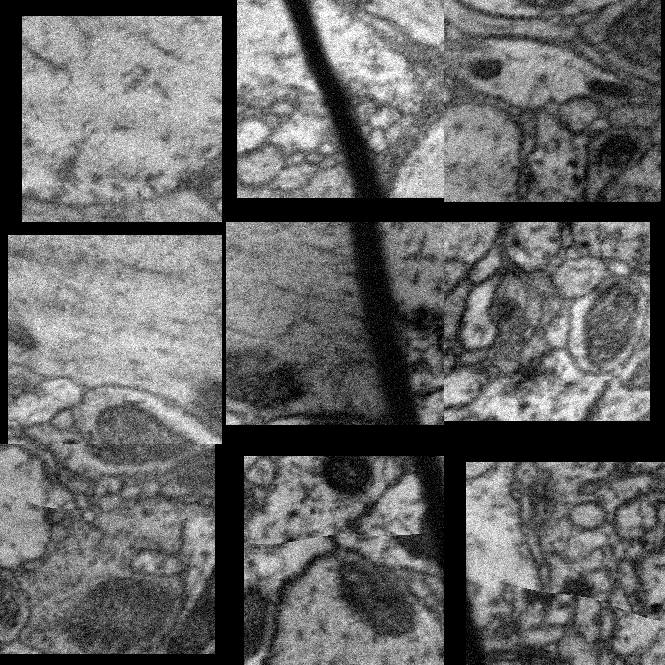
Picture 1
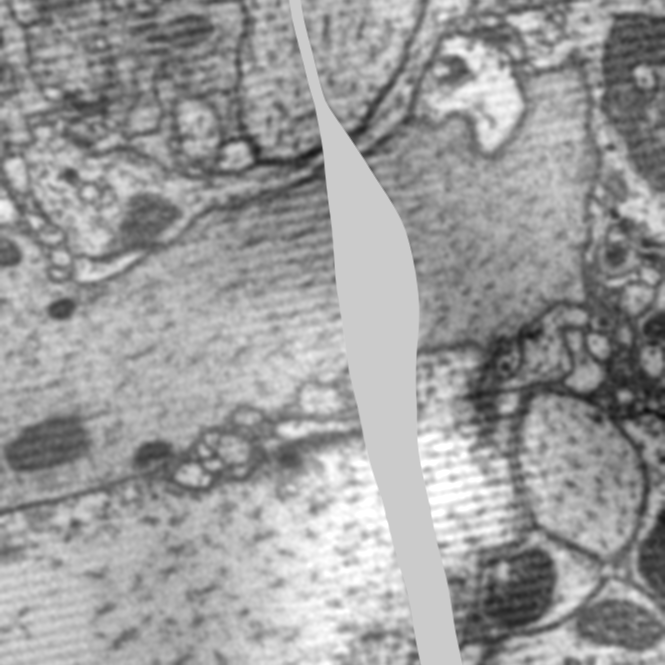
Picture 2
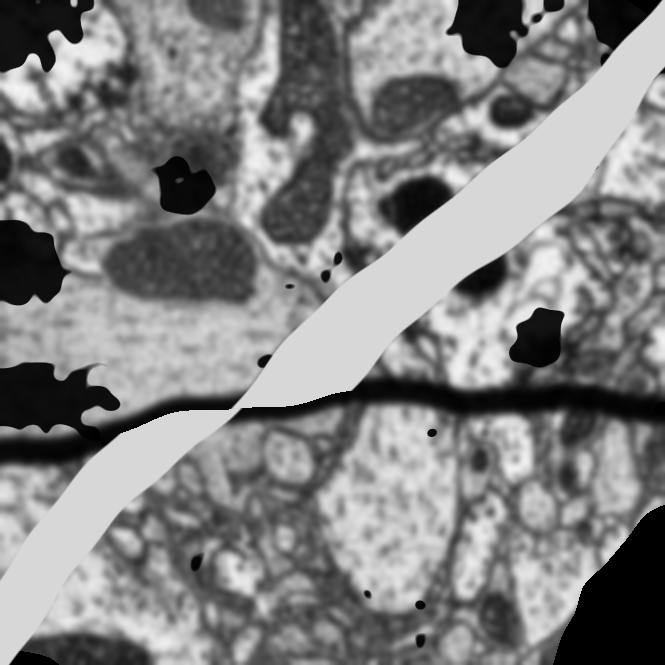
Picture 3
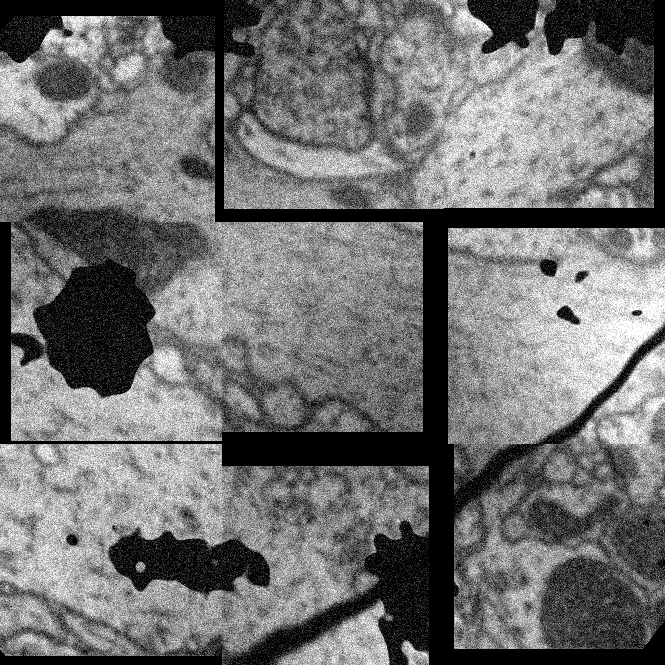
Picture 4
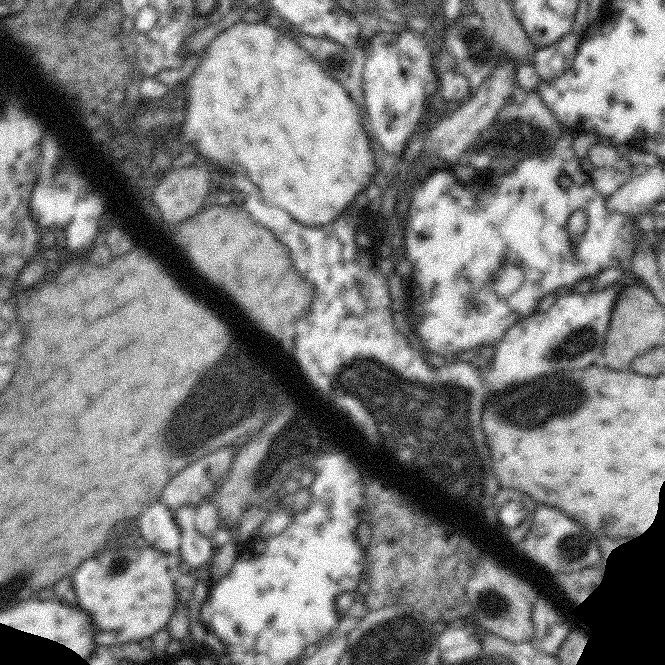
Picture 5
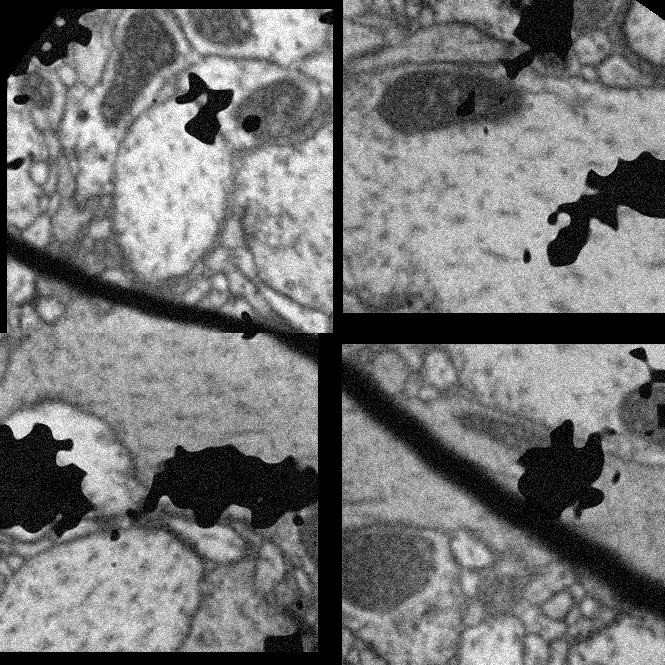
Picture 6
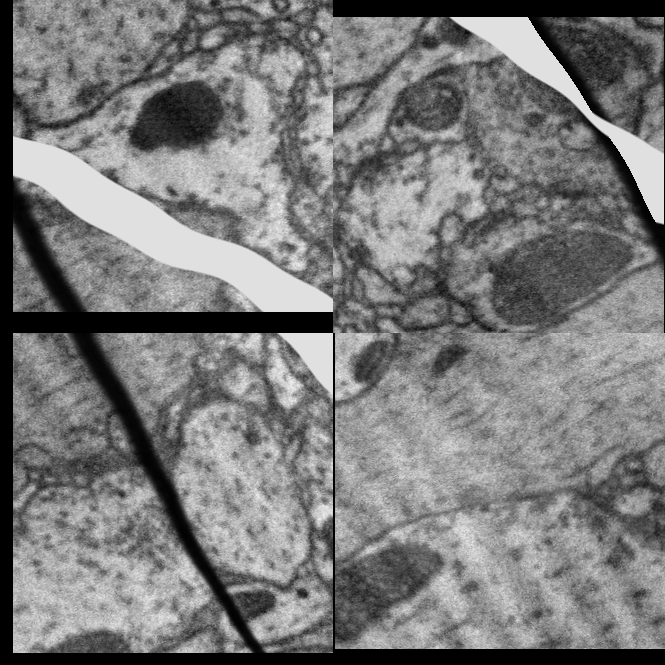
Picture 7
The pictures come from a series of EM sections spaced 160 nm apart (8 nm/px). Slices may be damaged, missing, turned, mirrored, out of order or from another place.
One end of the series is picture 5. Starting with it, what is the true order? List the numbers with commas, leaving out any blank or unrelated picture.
5, 3, 1, 7, 6, 2, 4

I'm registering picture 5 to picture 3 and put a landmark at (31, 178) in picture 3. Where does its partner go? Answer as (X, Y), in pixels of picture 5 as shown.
(201, 572)

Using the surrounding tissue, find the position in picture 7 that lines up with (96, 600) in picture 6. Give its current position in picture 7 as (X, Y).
(84, 44)

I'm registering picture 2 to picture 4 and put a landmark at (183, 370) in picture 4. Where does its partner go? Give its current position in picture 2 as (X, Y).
(197, 466)

